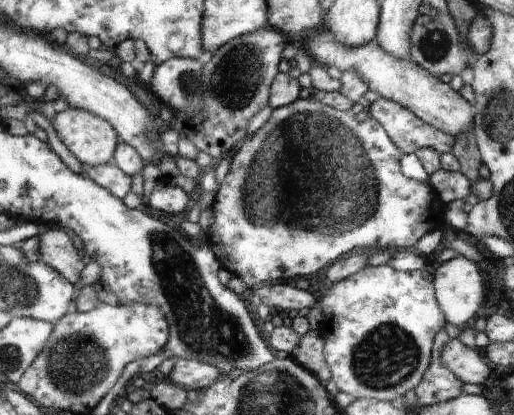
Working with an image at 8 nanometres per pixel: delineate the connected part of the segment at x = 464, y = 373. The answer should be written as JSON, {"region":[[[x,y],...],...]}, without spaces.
{"region":[[[458,338],[449,340],[448,345],[442,350],[441,360],[462,383],[481,385],[490,375],[490,367],[484,363],[484,357],[476,348],[470,349],[464,343],[460,343]]]}

